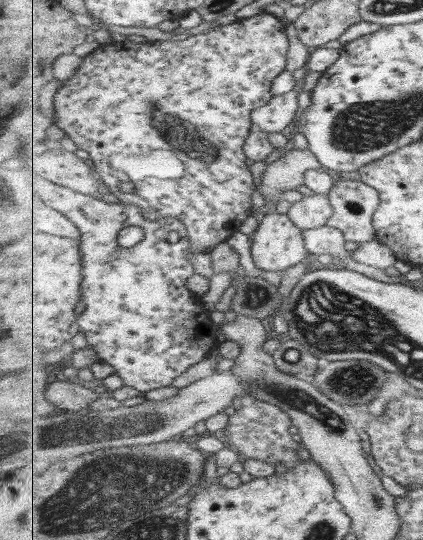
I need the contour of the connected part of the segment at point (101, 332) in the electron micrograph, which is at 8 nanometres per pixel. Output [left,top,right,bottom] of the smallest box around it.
[30,181,218,394]

